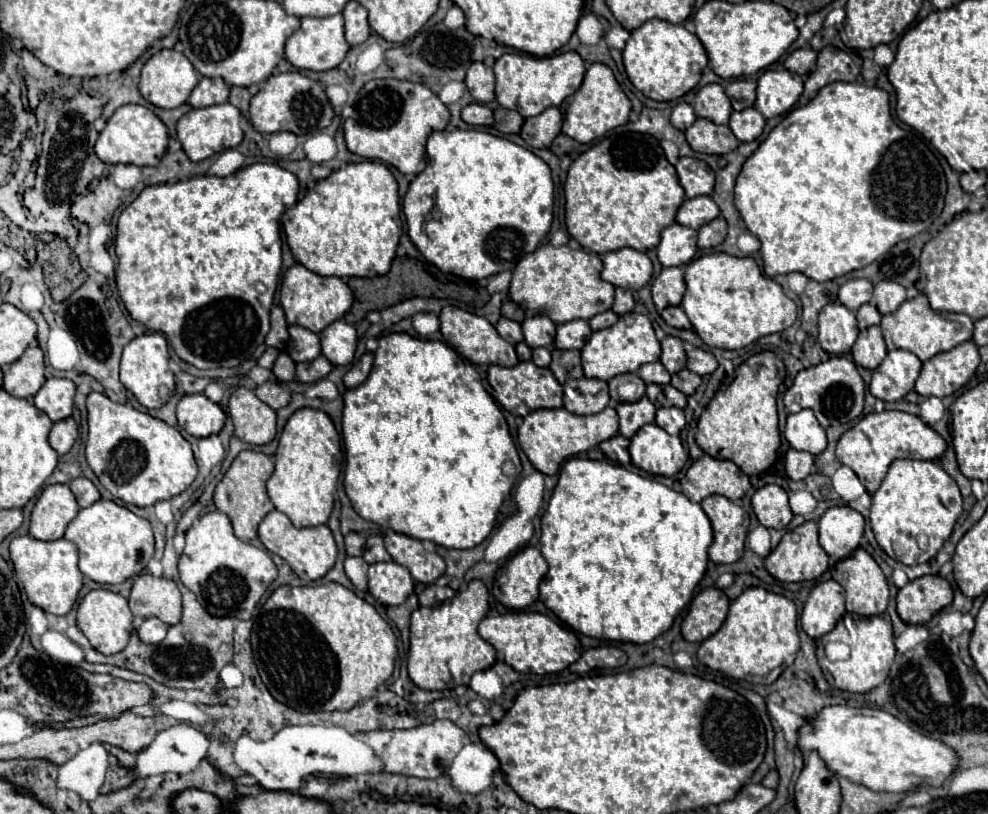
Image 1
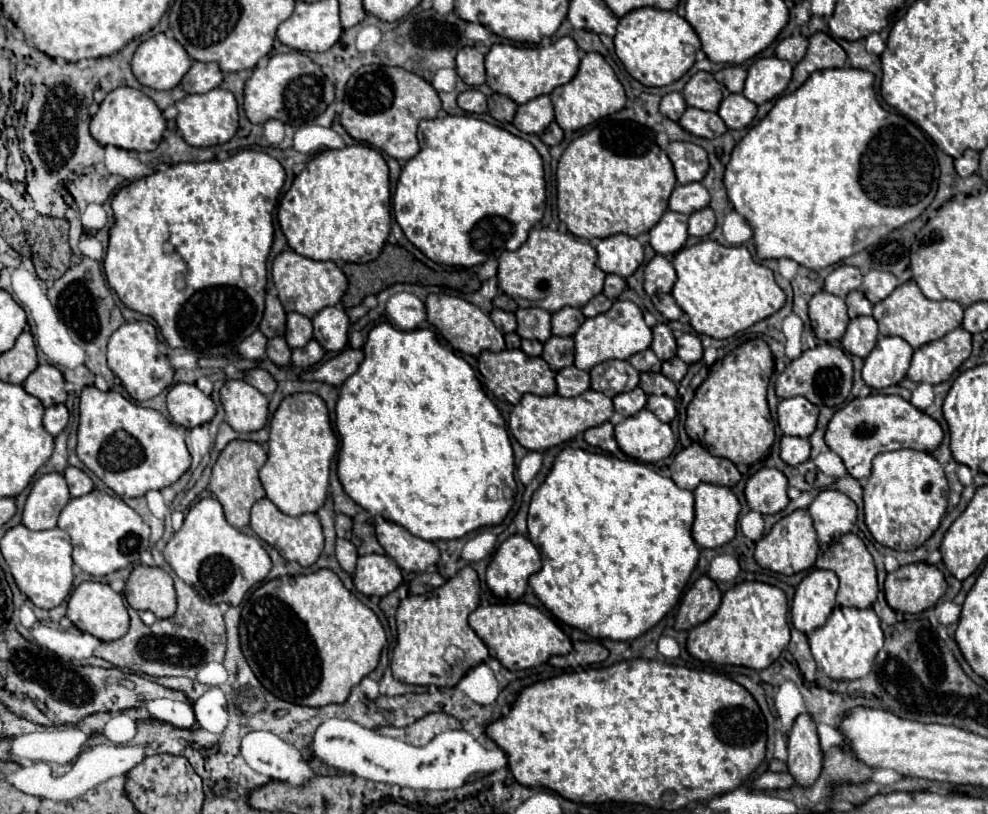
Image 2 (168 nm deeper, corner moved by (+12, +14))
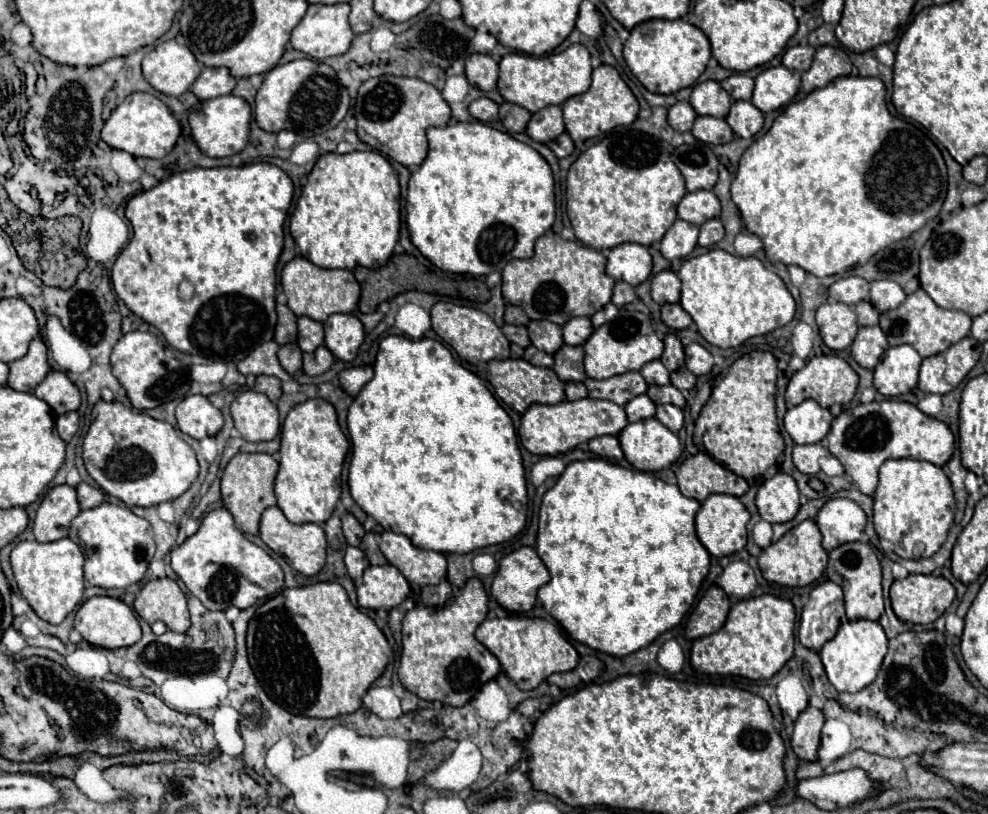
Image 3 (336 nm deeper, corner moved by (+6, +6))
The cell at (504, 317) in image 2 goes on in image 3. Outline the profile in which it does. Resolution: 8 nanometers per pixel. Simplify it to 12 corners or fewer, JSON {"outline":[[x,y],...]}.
{"outline":[[503,326],[509,342],[527,348],[531,344],[525,326]]}

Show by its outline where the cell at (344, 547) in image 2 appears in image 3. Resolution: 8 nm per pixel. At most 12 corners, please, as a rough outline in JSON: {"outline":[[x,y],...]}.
{"outline":[[349,546],[345,566],[353,580],[369,566],[359,548]]}

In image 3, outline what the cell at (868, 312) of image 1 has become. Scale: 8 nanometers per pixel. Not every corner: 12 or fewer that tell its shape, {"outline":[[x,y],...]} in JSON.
{"outline":[[869,302],[855,306],[859,326],[879,324],[879,312]]}

